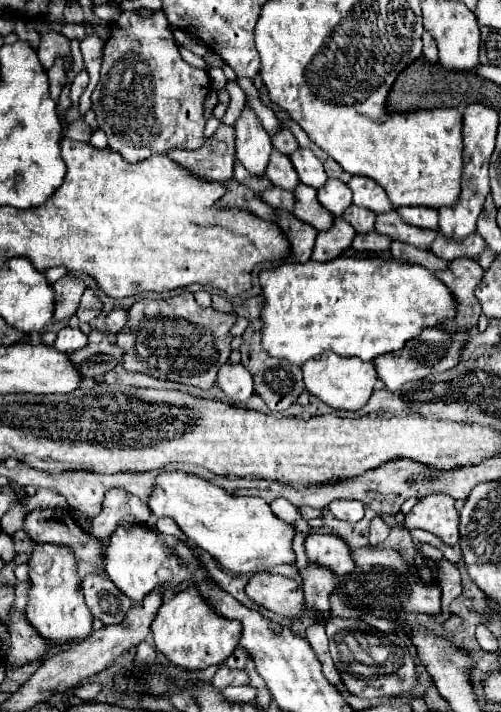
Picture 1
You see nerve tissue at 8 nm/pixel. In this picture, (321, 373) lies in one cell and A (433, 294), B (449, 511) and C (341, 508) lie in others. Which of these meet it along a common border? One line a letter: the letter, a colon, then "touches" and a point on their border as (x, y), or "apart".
A: touches (337, 354)
B: apart
C: apart

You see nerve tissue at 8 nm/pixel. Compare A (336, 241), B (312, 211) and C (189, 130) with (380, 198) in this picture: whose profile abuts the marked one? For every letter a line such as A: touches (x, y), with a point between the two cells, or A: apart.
A: apart
B: apart
C: apart

